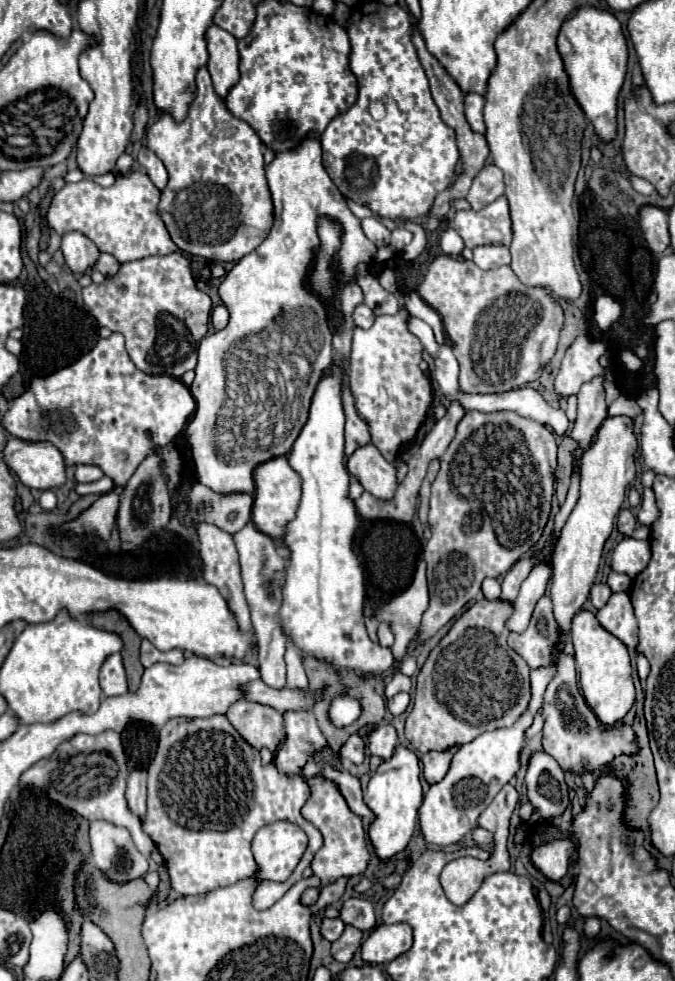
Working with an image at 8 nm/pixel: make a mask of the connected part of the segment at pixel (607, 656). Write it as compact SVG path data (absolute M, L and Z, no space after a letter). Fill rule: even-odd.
M579 612L573 618L571 640L575 646L575 662L579 670L579 682L583 690L583 698L589 708L595 712L601 724L613 726L625 718L635 702L635 686L631 676L631 662L627 646L609 634L591 612Z

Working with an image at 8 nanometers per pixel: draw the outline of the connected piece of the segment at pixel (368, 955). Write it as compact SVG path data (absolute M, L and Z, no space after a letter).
M381 924L361 946L361 958L367 964L387 964L399 954L407 952L413 942L411 926L407 924Z

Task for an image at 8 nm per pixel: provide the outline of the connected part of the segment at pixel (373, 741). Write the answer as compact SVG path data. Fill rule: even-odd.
M393 724L379 726L369 734L369 750L375 756L381 756L387 760L387 758L391 758L391 754L395 752L397 746L399 746L399 736L397 736L397 730L393 728Z

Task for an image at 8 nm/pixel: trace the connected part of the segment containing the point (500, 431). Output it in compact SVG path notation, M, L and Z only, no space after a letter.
M471 410L461 418L457 436L441 458L441 470L431 490L431 540L425 548L431 604L423 614L423 622L417 632L419 640L429 640L451 618L459 616L461 610L481 592L481 582L485 578L497 578L505 574L523 554L527 554L539 542L551 514L555 466L557 442L555 434L547 426L529 418L521 418L513 412L483 414Z

